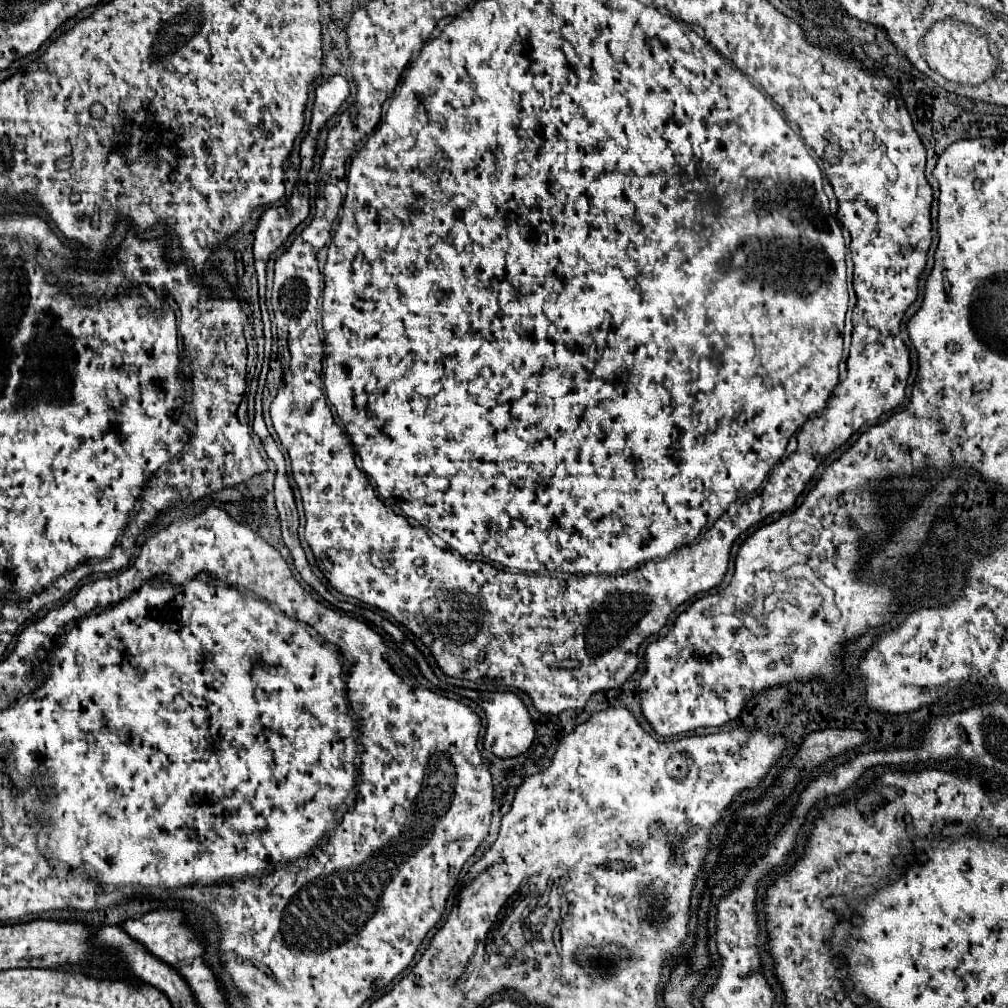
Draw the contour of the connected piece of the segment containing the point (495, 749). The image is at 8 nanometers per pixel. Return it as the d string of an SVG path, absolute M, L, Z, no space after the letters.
M497 691L485 698L481 696L479 700L481 700L481 709L487 715L487 733L485 733L485 743L483 743L485 749L489 749L497 757L515 757L527 751L535 737L535 725L525 703L519 699L519 695L511 691Z

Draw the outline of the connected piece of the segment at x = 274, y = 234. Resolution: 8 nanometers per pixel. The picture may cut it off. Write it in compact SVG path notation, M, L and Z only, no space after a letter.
M305 185L301 187L303 189L295 187L287 205L271 207L261 215L253 243L255 261L269 261L271 253L277 251L291 231L309 217L309 191Z

